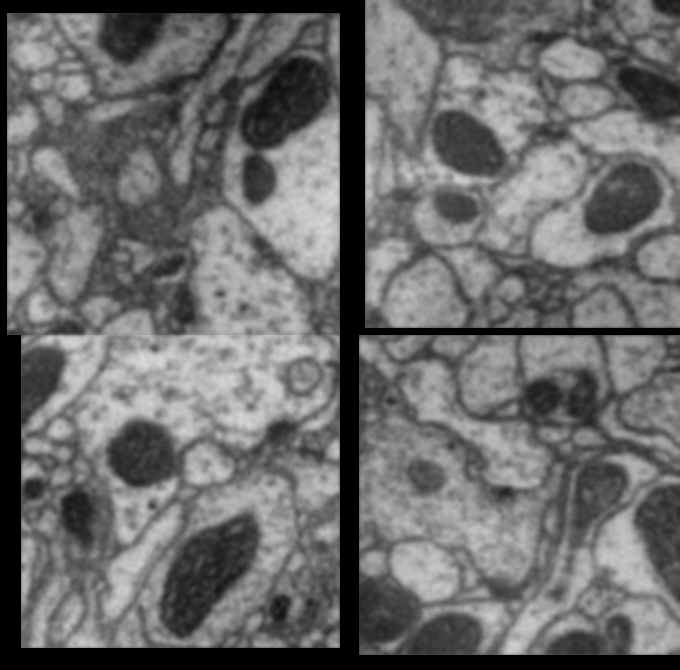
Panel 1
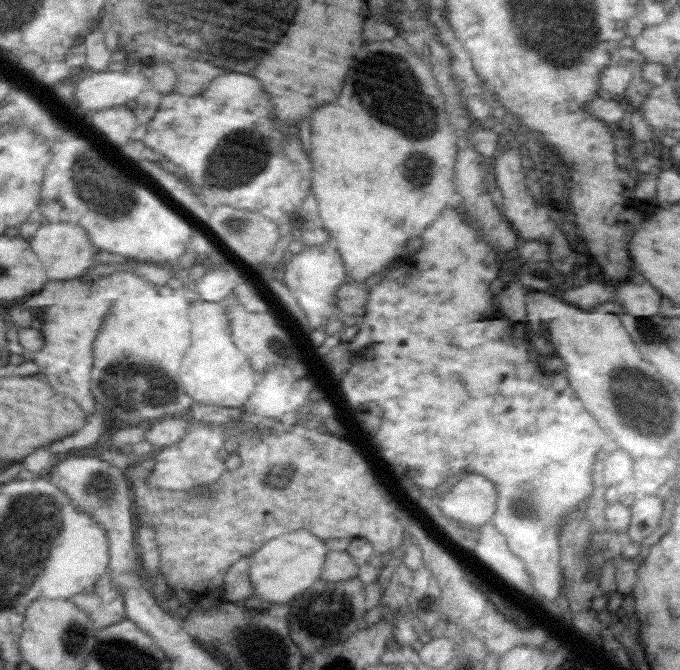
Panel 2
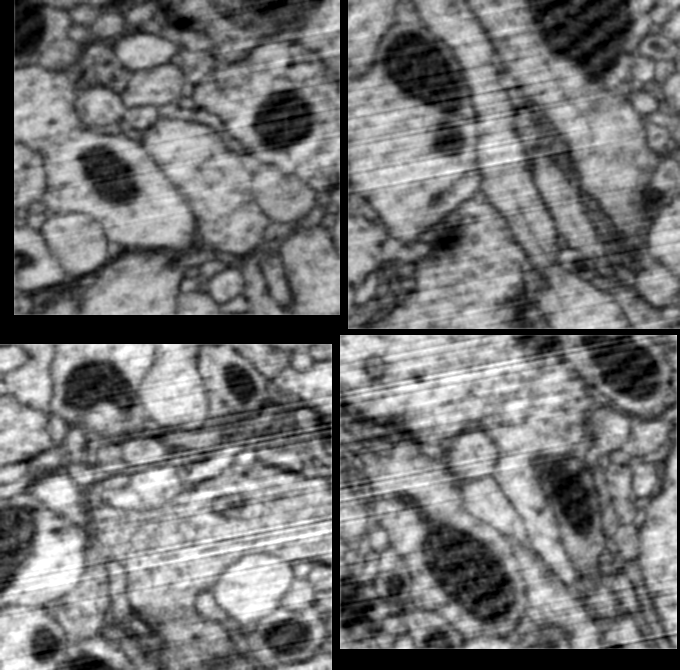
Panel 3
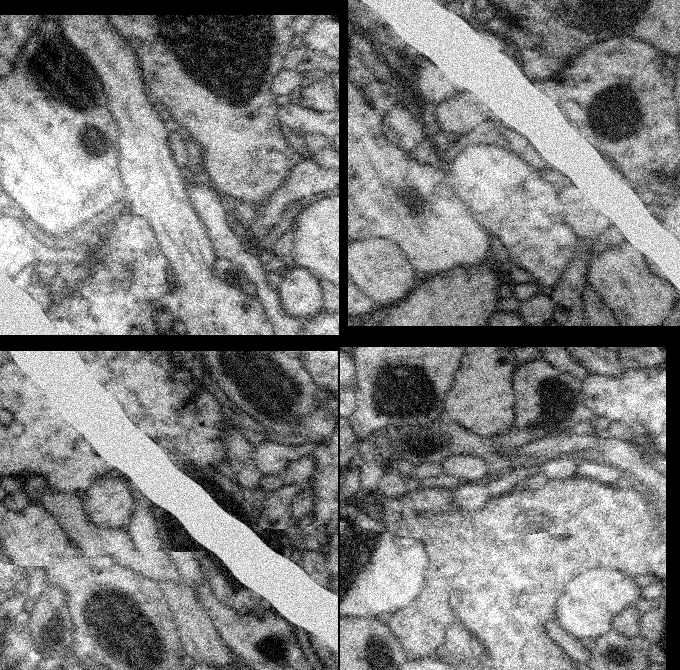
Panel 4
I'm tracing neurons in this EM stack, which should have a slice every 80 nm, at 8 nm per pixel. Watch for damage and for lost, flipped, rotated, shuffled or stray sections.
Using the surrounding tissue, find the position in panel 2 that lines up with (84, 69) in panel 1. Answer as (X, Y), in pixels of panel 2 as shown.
(604, 60)

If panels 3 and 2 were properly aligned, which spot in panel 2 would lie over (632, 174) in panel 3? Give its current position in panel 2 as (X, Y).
(607, 185)

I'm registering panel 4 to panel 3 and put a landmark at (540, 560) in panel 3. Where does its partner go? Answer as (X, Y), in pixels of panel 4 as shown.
(198, 617)

